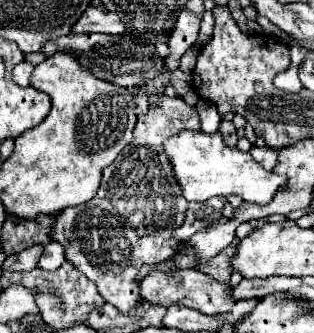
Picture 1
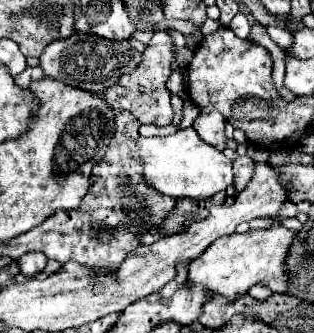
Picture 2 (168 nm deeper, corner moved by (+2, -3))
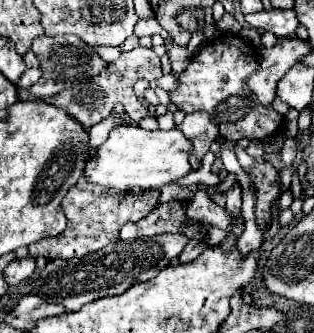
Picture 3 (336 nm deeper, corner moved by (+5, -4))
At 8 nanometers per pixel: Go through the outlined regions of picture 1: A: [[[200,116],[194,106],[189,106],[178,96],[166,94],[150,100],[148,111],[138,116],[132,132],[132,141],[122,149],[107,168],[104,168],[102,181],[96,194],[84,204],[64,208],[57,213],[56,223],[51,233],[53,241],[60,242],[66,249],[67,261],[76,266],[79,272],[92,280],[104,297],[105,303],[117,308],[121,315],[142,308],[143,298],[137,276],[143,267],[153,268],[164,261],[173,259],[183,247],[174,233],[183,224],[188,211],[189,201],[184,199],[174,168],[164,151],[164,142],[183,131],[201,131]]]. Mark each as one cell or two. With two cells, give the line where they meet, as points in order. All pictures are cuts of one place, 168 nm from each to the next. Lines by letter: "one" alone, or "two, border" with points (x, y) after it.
A: one

